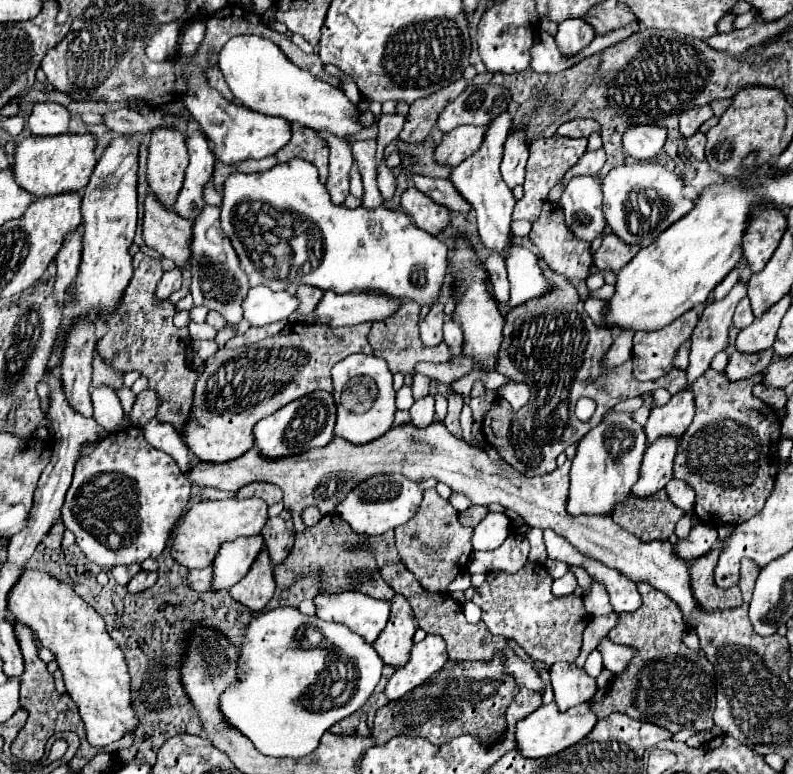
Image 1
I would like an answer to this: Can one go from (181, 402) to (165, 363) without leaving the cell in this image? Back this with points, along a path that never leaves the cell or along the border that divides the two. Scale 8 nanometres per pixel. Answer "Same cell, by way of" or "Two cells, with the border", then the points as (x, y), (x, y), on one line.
Same cell, by way of (169, 382)

